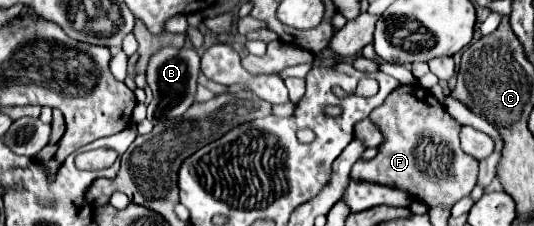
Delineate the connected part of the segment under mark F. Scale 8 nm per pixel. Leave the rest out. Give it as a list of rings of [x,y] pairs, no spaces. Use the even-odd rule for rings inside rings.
[[[399,86],[393,90],[381,106],[377,106],[369,118],[381,128],[385,142],[379,146],[379,152],[373,160],[357,160],[351,168],[351,178],[355,180],[367,180],[377,182],[385,186],[397,186],[401,190],[409,190],[413,196],[417,196],[421,202],[425,202],[429,208],[433,206],[453,206],[463,196],[471,194],[475,182],[477,182],[477,160],[465,154],[459,146],[459,122],[447,114],[447,110],[435,100],[435,96],[421,88],[421,86]]]

